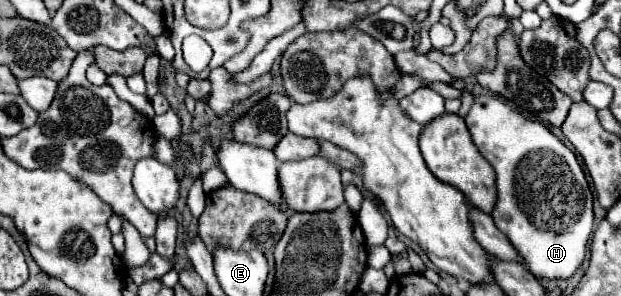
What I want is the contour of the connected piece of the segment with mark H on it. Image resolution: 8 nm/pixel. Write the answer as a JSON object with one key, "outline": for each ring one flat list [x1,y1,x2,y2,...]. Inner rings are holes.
{"outline":[[477,96,464,121,474,145,496,171,498,203,492,211,496,227,506,233,510,243,514,243,516,251,524,257,526,267,538,279,570,279,584,263,588,239,594,229,594,195,574,151,552,135,548,127,526,119,510,102,499,96]]}

